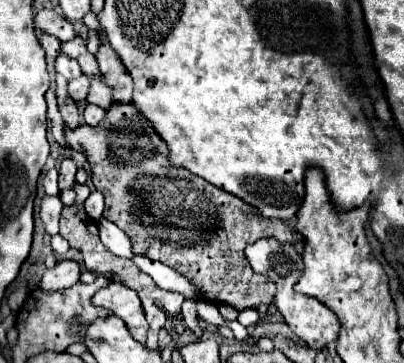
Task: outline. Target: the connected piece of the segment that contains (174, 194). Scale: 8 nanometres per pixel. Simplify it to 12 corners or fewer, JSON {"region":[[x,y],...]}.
{"region":[[133,104],[65,125],[135,254],[237,310],[273,302],[245,246],[305,244],[169,162]]}

